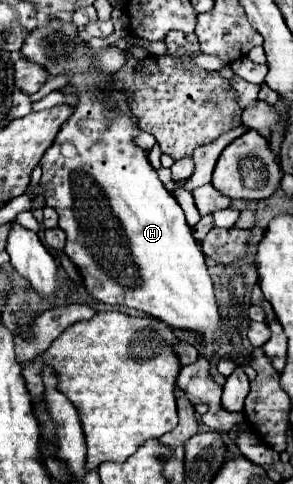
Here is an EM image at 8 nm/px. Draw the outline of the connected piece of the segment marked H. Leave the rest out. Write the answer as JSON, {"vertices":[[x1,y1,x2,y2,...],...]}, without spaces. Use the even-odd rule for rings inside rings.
{"vertices":[[39,18,39,24,21,48,21,56,33,64,41,64,49,78,55,78,61,72,71,74,67,86,75,88,73,94,77,96,77,104,73,106,73,114,61,126,53,146,41,160,41,190,45,190,45,206,55,208,59,214,59,228,67,234,65,254,79,268,87,292,105,304,125,304,127,308,141,310,173,328,197,332,205,342,213,342,221,320,203,252,193,238,191,226,175,196,159,180,145,150,133,142,139,136,139,126,125,102,125,94,113,84,113,76,99,68,95,52,87,46,79,28,69,20]]}

